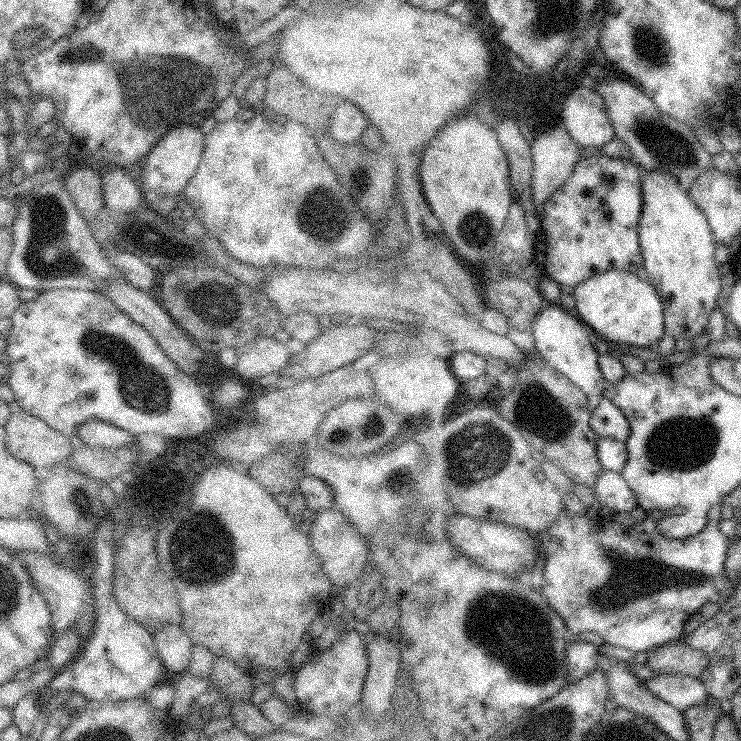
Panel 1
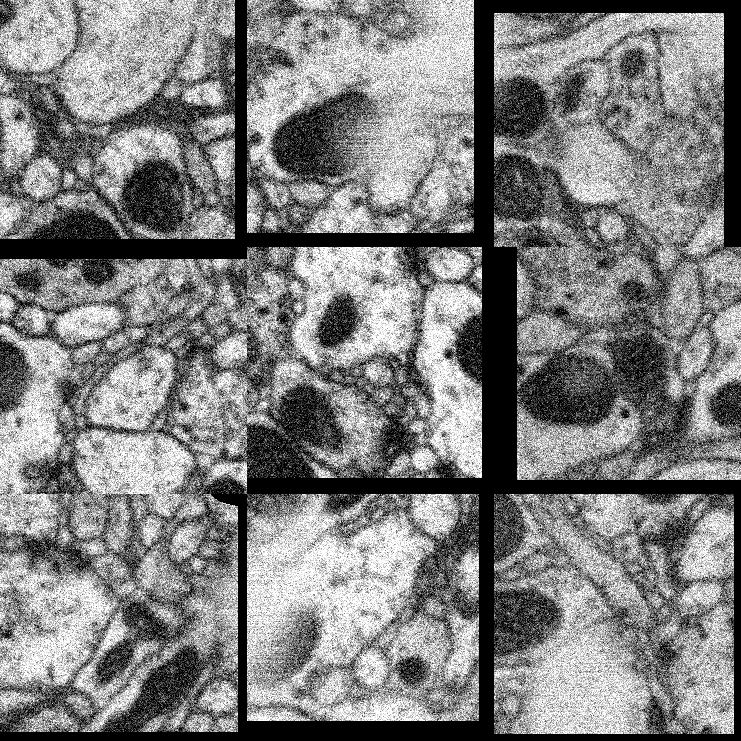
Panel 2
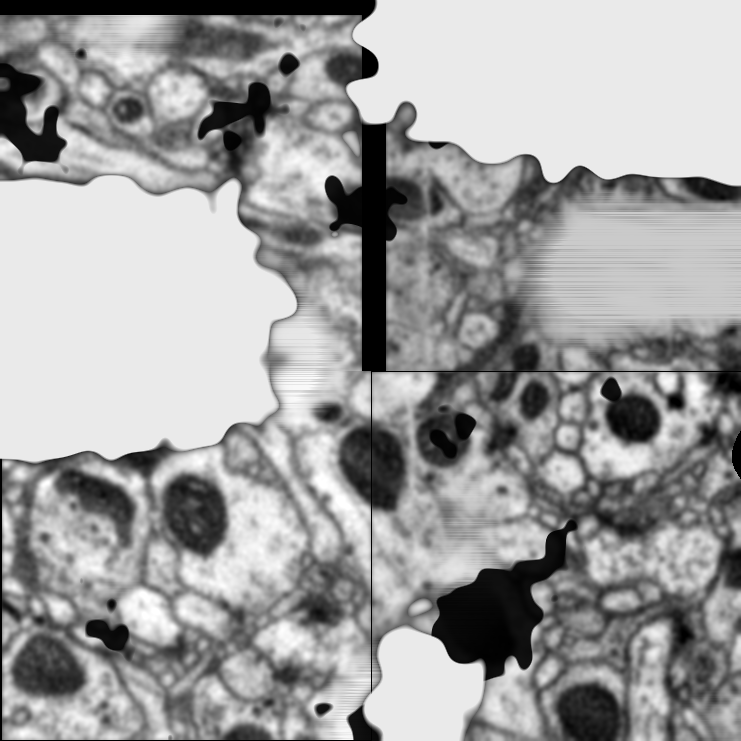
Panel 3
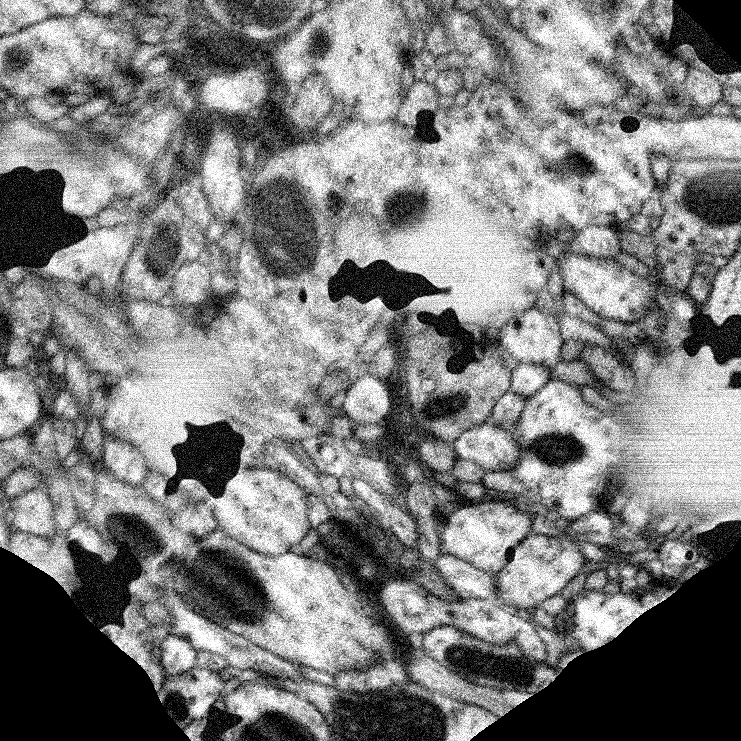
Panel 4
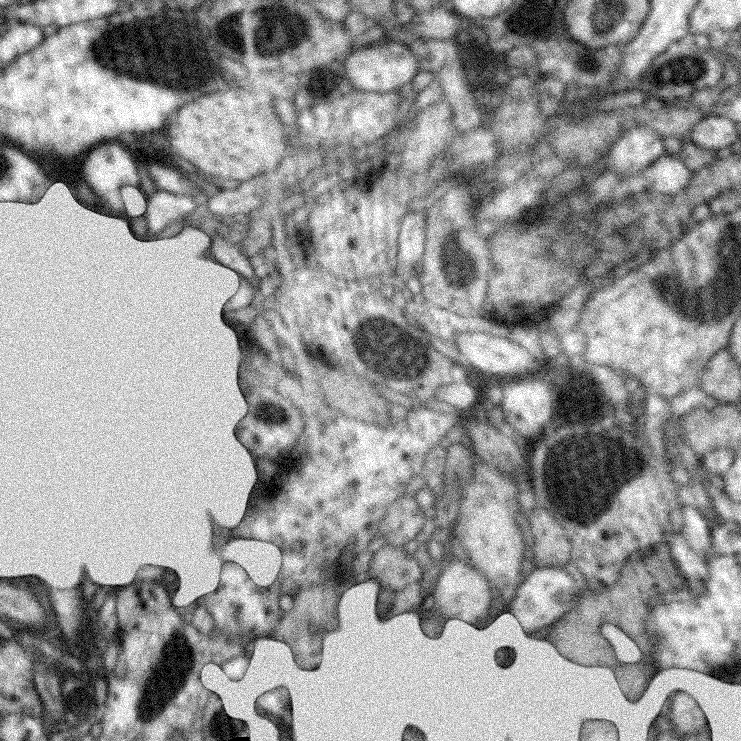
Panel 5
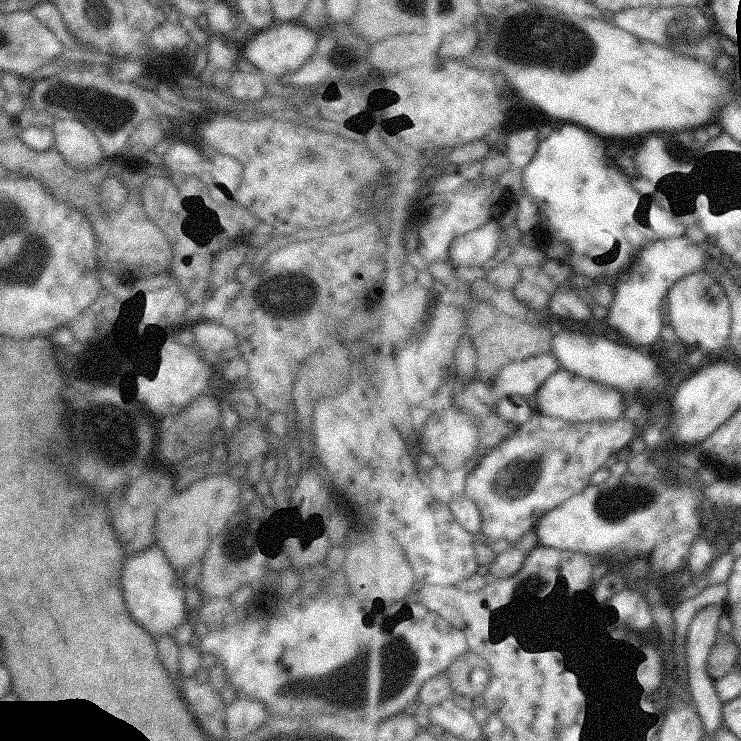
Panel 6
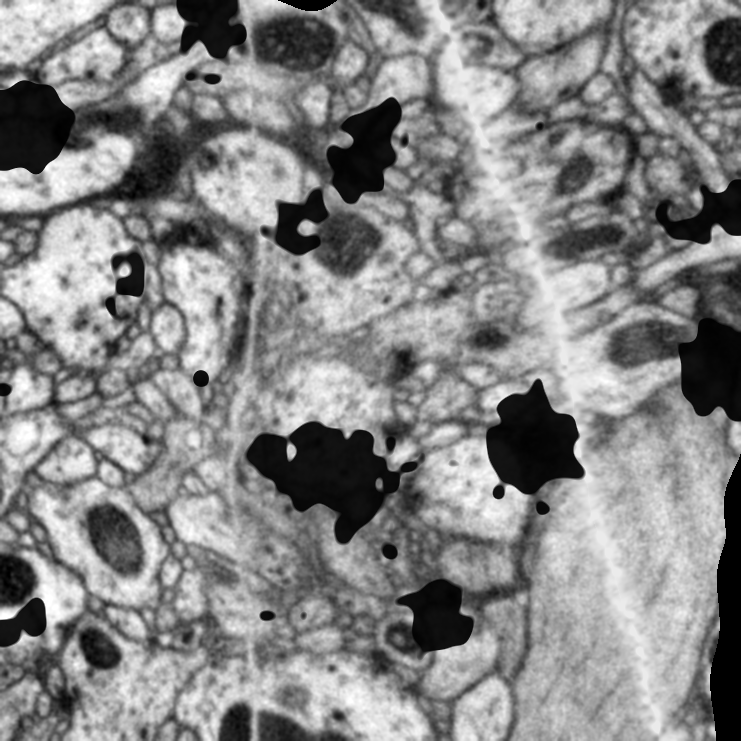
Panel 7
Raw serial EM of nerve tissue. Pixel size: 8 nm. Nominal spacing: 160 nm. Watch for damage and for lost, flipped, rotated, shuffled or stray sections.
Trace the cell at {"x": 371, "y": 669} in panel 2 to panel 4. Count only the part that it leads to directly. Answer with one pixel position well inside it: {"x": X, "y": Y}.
{"x": 122, "y": 459}

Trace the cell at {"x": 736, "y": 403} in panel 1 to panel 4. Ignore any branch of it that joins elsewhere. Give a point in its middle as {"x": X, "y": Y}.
{"x": 572, "y": 467}

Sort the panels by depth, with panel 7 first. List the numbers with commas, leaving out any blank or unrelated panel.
7, 6, 5, 4, 3, 2, 1

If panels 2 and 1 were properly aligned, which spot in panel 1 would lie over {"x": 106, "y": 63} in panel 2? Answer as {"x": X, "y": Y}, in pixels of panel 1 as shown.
{"x": 468, "y": 84}

